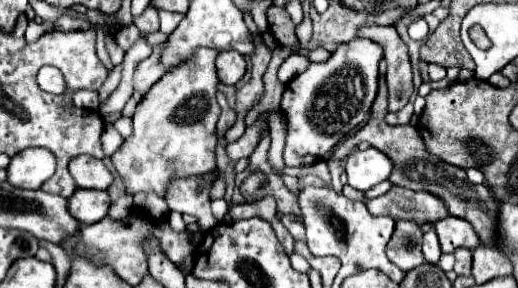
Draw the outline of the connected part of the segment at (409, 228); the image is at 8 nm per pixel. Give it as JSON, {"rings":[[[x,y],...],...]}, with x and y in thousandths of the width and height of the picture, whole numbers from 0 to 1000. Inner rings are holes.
{"rings":[[[764,764],[757,833],[745,854],[749,896],[780,944],[819,910],[815,882],[815,799],[795,764]]]}

